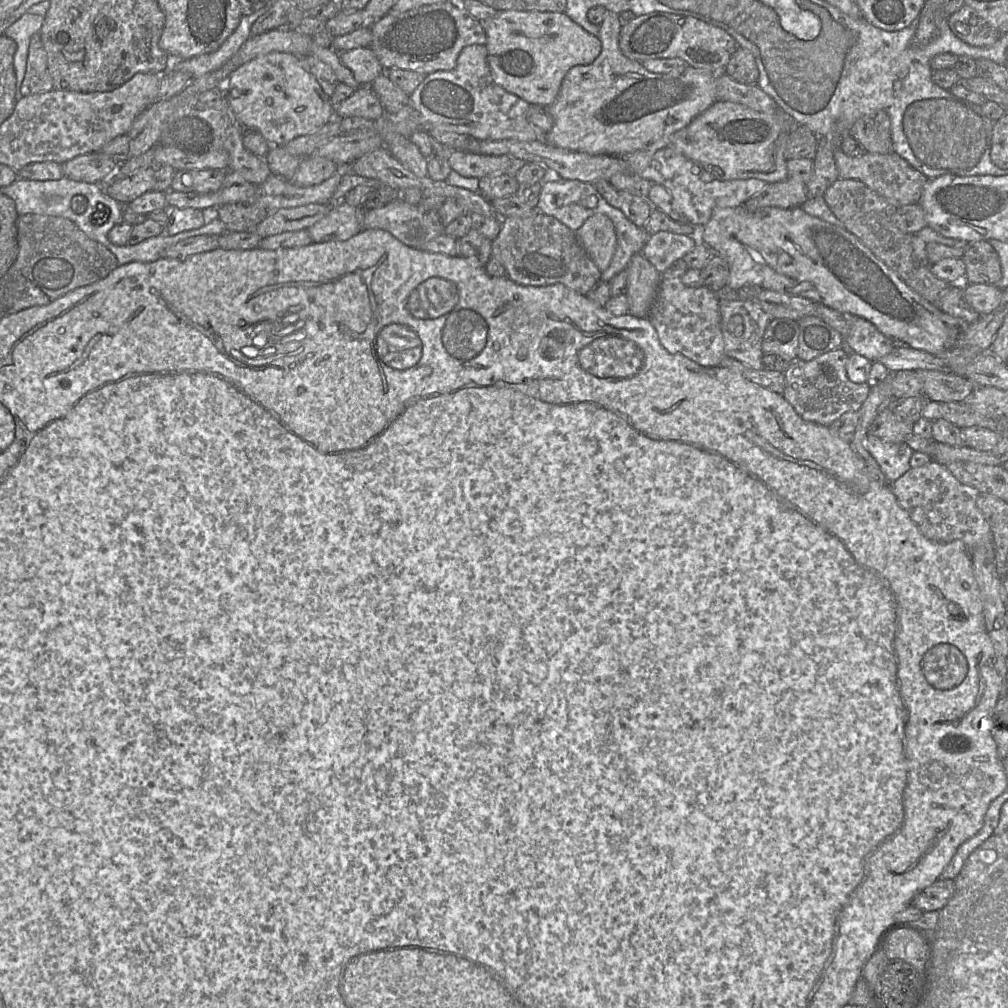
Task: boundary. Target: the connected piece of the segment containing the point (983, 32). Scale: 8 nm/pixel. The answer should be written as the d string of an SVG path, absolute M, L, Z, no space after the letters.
M966 4L948 17L948 25L957 38L974 47L992 46L1002 36Z

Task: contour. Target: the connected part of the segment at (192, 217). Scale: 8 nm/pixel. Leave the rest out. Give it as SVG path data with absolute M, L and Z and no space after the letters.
M172 208L164 232L168 235L176 235L200 228L215 218L219 218L218 208L208 208L203 212L194 208Z

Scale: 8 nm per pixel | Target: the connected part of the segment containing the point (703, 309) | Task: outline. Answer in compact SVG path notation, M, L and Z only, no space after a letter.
M662 276L648 319L669 353L682 354L704 367L719 366L726 356L719 303L715 292L705 286L688 287L680 277Z

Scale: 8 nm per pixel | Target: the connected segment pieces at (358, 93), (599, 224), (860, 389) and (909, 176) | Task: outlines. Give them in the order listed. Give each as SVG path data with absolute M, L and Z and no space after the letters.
M360 85L349 98L336 105L334 109L334 116L341 119L362 117L376 120L384 115L386 112L369 85Z
M594 214L575 232L598 269L605 271L610 265L617 243L611 219L605 214Z
M840 347L810 361L796 359L789 364L784 372L785 389L782 396L803 420L829 427L845 412L861 408L871 386L849 380L846 373L847 358L847 350Z
M836 149L834 160L838 171L838 178L858 180L898 208L918 203L922 190L929 180L894 152L888 154L864 152L859 156L847 156L840 149Z

